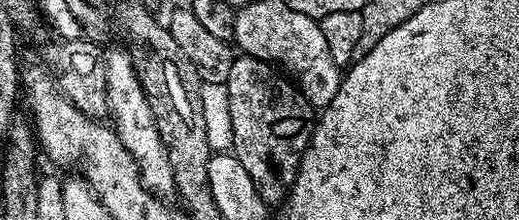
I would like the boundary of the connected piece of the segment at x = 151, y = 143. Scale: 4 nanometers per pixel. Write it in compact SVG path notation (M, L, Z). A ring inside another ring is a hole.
M123 49L107 53L105 57L107 105L113 125L123 145L138 162L140 177L144 185L160 196L172 194L175 188L172 168L164 145L161 143L160 132L157 131L155 116L149 107L148 97L137 79L135 69L131 65L130 54Z

